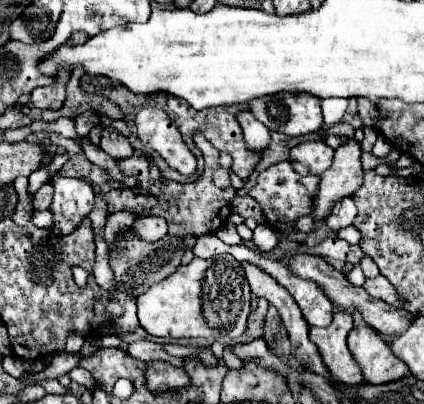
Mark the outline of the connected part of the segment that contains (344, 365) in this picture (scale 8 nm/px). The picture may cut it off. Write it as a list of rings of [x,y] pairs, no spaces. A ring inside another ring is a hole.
[[[340,310],[334,314],[334,320],[330,326],[326,328],[310,328],[310,340],[316,344],[320,356],[322,356],[322,362],[326,364],[328,372],[330,372],[330,378],[334,384],[338,384],[340,388],[354,388],[354,386],[362,386],[364,384],[364,378],[362,378],[362,372],[360,372],[360,366],[358,362],[354,362],[348,346],[346,346],[346,336],[348,332],[352,330],[354,326],[354,318],[348,310]]]

